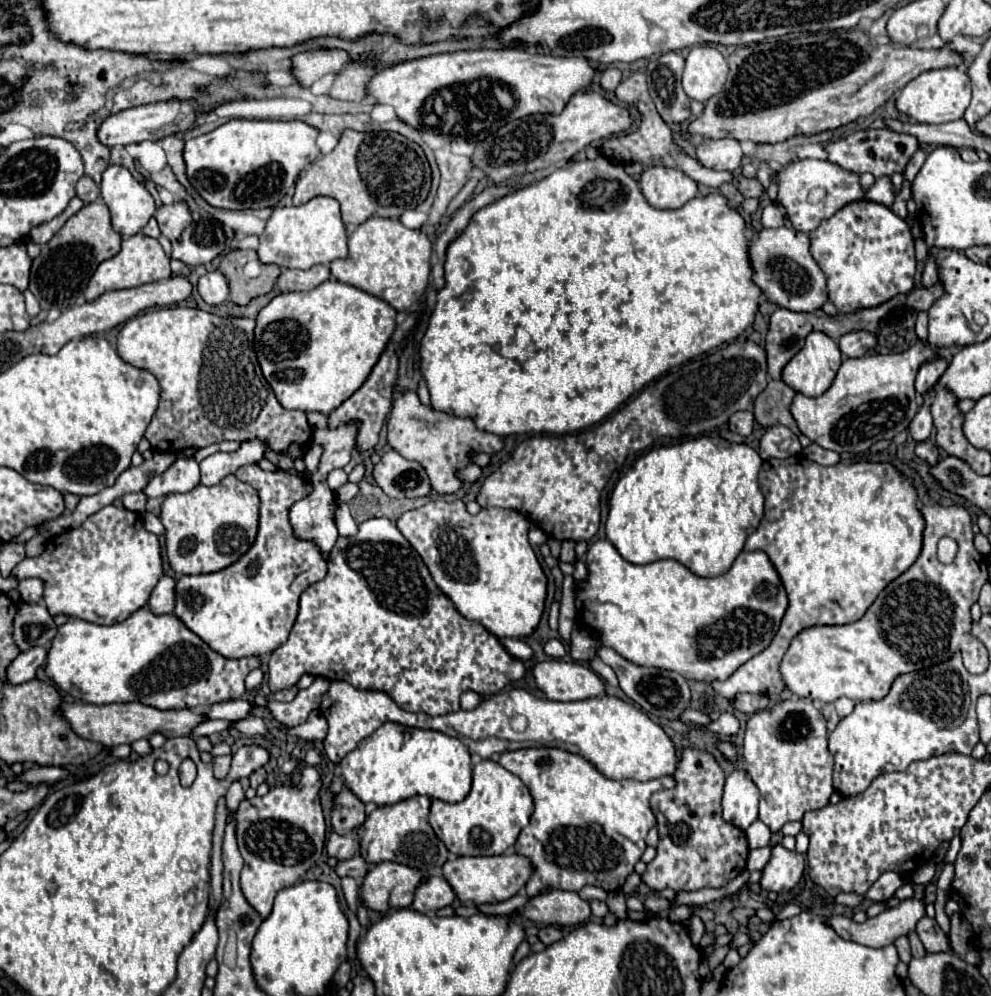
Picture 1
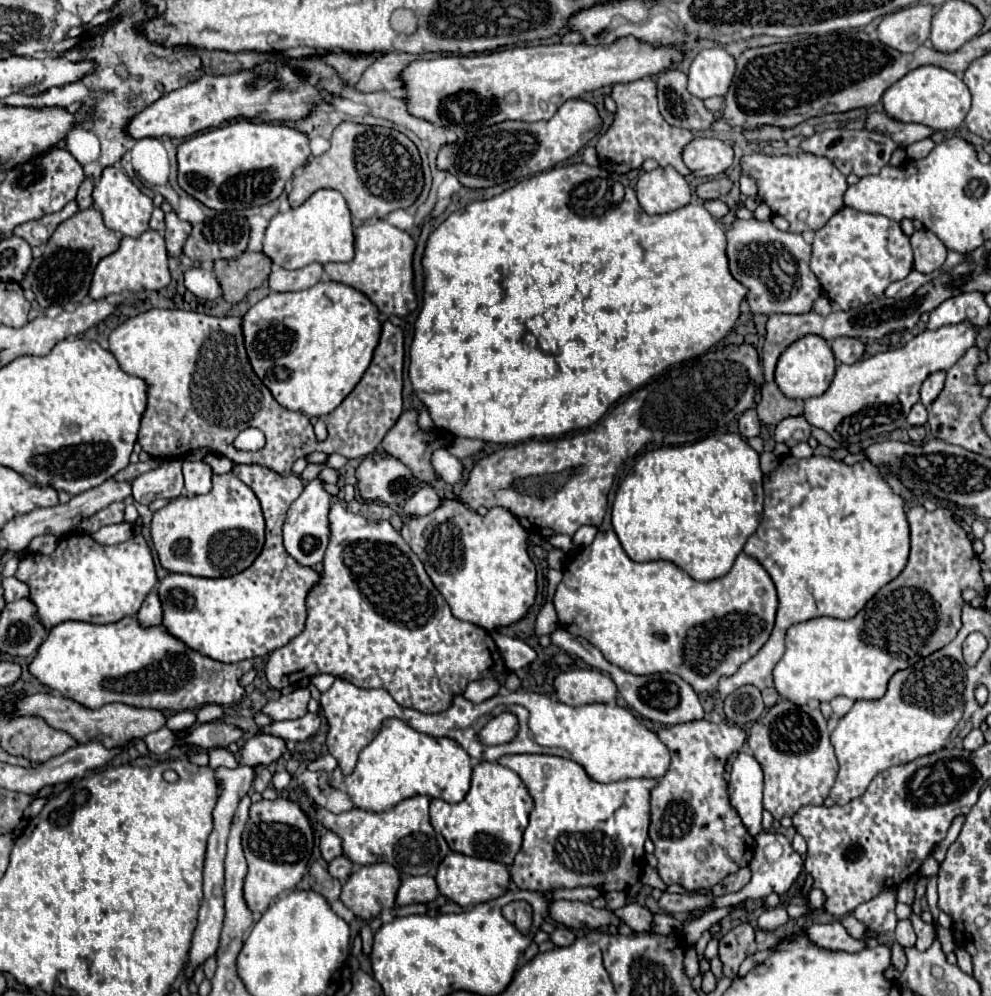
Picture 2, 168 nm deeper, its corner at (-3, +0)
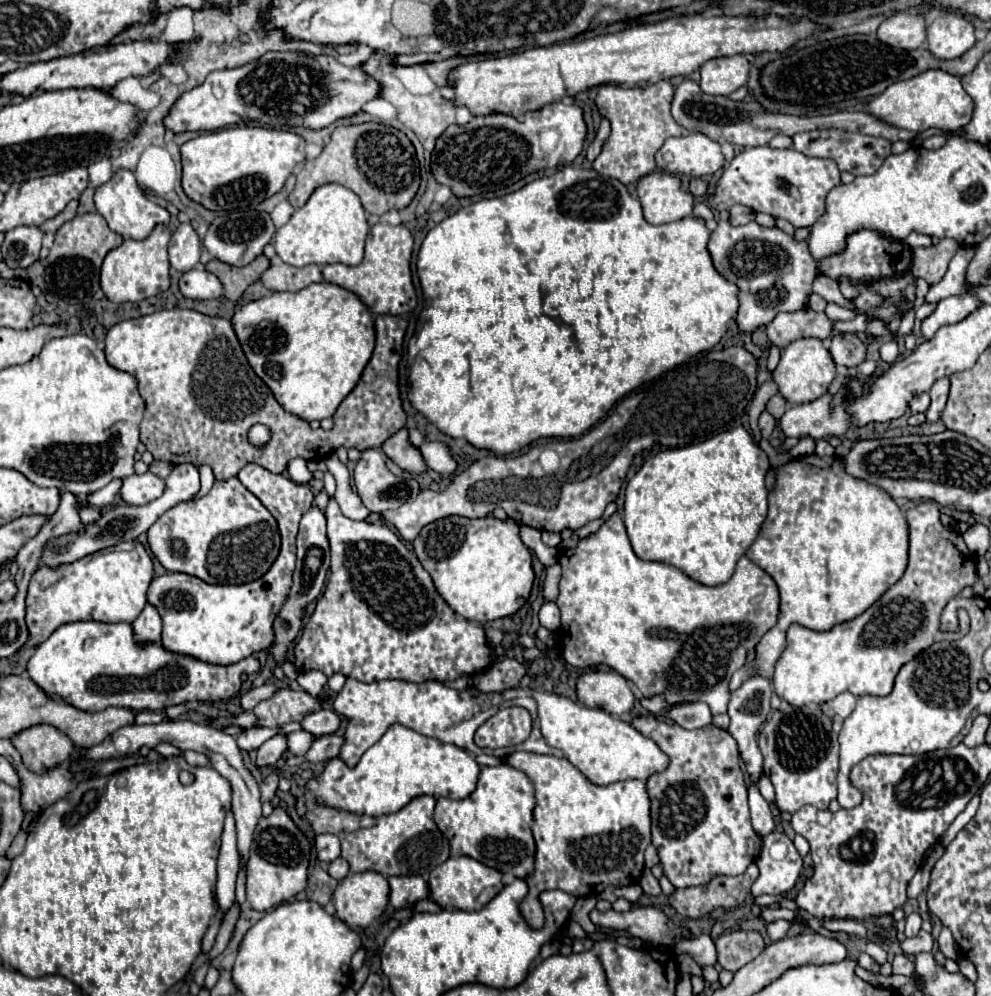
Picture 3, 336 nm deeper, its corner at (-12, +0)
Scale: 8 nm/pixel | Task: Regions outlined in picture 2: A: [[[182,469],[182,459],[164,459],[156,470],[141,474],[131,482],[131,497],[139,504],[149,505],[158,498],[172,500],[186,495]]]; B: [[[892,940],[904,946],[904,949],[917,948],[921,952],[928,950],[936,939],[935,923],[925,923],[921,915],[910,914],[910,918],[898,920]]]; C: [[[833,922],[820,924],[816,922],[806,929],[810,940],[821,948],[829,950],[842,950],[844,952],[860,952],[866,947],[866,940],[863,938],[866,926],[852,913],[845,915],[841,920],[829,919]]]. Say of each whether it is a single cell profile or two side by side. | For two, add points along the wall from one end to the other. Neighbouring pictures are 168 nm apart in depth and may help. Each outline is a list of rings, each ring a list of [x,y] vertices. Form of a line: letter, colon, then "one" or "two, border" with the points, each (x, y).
A: one
B: two, border (908, 919), (916, 935), (914, 946)
C: two, border (840, 920), (840, 923), (851, 935), (862, 938)

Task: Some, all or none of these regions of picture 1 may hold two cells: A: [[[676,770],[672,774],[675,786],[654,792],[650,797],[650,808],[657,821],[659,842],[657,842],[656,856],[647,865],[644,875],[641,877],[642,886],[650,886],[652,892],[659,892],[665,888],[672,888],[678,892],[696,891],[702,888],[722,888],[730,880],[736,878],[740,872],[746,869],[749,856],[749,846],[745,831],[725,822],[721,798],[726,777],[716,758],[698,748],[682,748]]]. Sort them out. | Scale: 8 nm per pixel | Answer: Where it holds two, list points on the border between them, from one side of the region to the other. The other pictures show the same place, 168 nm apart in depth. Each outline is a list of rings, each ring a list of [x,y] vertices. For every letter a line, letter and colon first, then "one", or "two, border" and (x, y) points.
A: one

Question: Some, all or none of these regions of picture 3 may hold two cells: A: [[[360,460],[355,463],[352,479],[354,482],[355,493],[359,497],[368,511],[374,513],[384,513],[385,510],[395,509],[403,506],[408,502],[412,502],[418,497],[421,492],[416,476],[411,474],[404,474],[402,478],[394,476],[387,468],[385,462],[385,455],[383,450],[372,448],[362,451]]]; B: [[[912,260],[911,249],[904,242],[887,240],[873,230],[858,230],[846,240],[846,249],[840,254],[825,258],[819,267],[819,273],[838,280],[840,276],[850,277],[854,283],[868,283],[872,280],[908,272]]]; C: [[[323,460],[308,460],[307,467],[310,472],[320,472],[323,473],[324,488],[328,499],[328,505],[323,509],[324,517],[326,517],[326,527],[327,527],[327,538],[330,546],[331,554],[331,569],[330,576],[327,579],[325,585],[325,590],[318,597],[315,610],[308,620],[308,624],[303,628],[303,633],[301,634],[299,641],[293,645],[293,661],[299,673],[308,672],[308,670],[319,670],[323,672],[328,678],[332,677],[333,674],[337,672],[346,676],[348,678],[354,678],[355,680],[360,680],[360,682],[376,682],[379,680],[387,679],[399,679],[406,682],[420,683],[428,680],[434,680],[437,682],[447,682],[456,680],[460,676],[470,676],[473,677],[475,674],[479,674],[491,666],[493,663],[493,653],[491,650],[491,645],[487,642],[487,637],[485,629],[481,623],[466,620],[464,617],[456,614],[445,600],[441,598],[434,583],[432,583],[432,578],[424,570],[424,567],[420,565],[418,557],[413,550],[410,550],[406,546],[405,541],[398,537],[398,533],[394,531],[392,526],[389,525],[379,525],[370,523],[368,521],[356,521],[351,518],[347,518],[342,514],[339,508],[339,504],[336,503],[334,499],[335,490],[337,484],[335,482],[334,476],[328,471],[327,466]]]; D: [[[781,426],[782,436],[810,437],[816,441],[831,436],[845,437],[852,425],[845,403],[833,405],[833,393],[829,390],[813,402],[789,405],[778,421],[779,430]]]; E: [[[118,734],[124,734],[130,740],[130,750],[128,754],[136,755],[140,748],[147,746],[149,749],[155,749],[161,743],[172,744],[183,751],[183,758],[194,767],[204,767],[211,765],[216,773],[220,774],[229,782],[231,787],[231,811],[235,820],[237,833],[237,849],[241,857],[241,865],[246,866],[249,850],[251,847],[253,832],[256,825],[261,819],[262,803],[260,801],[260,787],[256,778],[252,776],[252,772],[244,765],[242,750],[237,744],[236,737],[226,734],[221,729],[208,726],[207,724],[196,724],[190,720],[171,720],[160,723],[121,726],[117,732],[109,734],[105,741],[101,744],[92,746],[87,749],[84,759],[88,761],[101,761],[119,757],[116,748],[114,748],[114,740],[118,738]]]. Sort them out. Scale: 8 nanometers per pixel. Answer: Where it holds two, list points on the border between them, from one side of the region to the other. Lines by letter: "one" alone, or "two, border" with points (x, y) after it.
A: one
B: one
C: one
D: one
E: two, border (183, 751), (185, 749), (199, 751), (208, 758), (210, 764)

